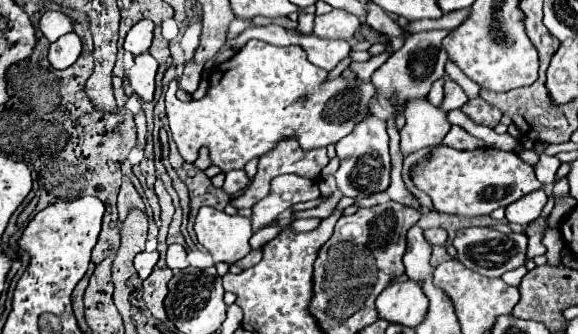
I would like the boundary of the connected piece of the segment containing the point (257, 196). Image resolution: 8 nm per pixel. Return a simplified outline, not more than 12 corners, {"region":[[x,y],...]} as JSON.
{"region":[[296,137],[260,157],[248,189],[230,199],[252,207],[270,193],[270,181],[294,173],[316,181],[326,149],[302,151]]}

